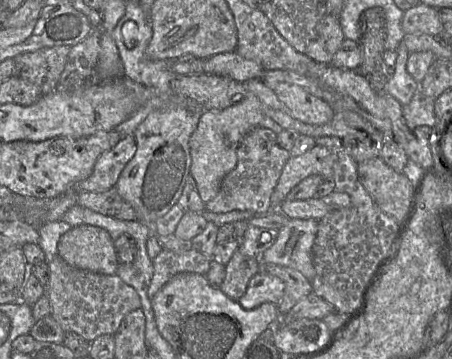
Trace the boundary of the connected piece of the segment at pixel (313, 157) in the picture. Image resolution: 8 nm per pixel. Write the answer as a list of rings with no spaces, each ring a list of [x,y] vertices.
[[[314,143],[302,154],[289,158],[271,195],[271,209],[279,210],[287,194],[308,176],[319,175],[324,180],[332,179],[335,152]]]

